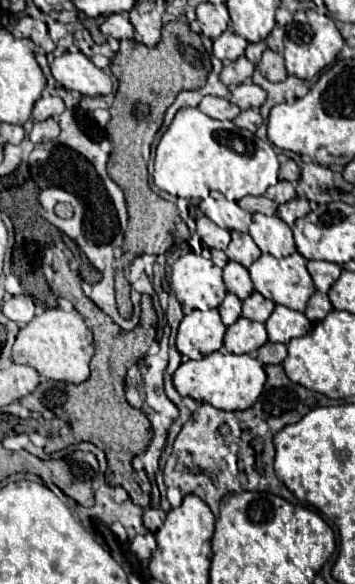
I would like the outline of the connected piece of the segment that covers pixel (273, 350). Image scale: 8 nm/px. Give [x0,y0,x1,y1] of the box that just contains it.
[257,342,287,364]

